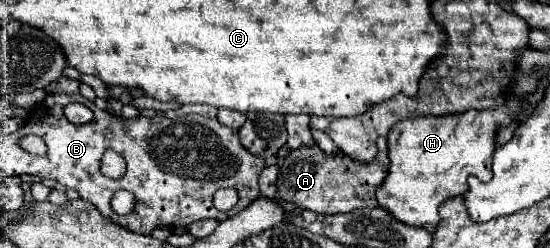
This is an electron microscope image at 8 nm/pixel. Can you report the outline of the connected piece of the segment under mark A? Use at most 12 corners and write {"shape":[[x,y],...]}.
{"shape":[[385,137],[371,163],[301,145],[277,197],[323,215],[377,207]]}

